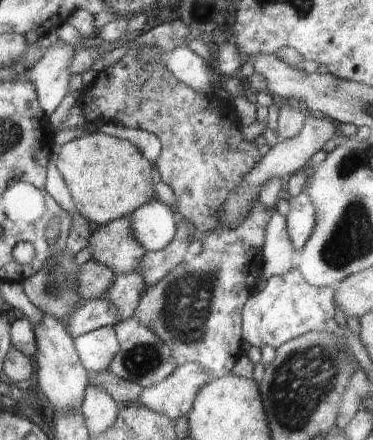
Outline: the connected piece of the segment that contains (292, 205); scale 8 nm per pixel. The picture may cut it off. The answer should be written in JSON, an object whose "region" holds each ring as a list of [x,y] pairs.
{"region":[[[306,190],[299,196],[286,196],[286,199],[289,202],[289,212],[285,216],[286,232],[298,254],[312,234],[316,222],[315,208]]]}

